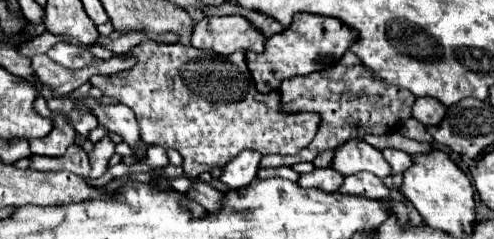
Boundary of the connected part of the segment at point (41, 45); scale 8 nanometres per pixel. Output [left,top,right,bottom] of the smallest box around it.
[19,33,82,57]

